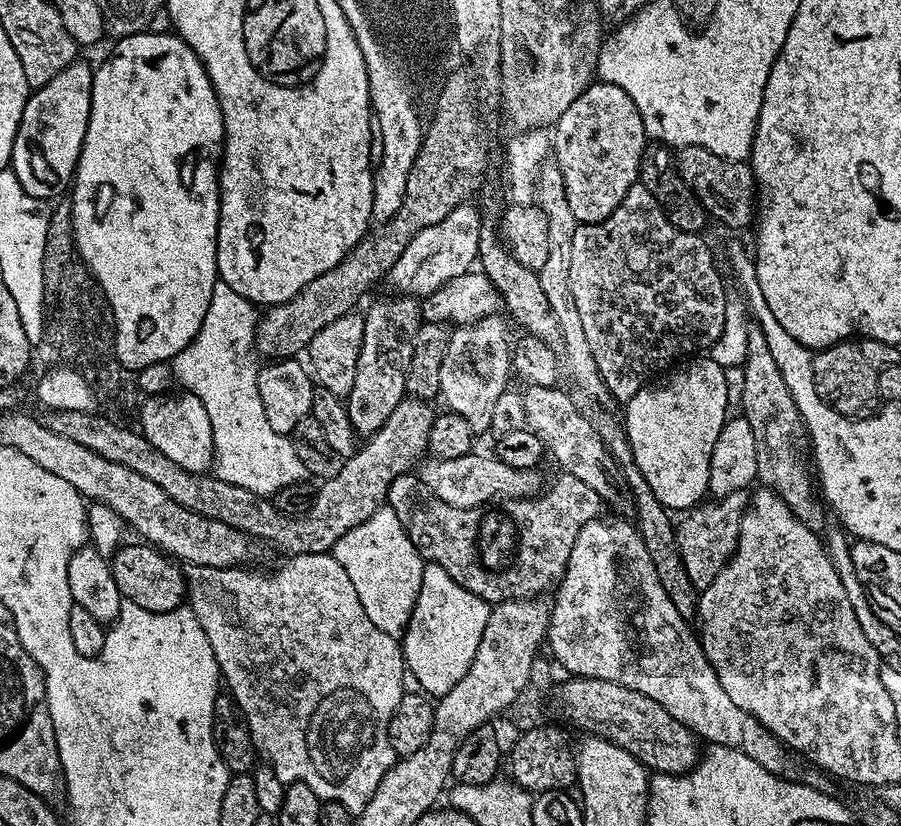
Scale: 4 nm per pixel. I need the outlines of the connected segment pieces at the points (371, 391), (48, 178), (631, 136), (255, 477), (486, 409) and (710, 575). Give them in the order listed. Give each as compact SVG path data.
M391 294L376 300L363 313L363 340L359 351L354 384L345 399L351 425L357 435L367 438L390 418L390 414L405 399L406 370L410 366L410 354L414 334L422 323L422 308L413 297Z
M78 58L66 70L54 74L46 86L35 89L29 95L26 106L22 110L22 122L18 126L18 134L14 138L12 163L10 169L21 183L22 189L34 198L45 202L60 198L69 191L76 174L76 163L82 150L82 142L86 138L86 126L90 122L90 106L92 105L92 73L93 65L88 65L84 58Z
M593 82L554 125L556 154L568 203L567 215L582 224L597 224L626 198L626 190L637 183L646 137L638 106L618 84Z
M217 279L216 285L214 286L214 294L210 294L210 306L206 306L206 318L202 318L202 322L199 324L200 329L198 330L198 334L170 361L170 367L173 373L180 374L180 372L184 372L183 391L196 396L202 402L202 406L206 406L206 414L210 418L210 426L212 427L212 454L214 457L214 475L216 479L250 490L255 496L271 498L282 486L301 483L308 476L308 471L306 470L306 466L302 466L302 462L298 462L298 454L294 454L294 446L292 445L291 439L288 436L283 436L274 430L270 430L270 422L266 422L266 414L262 410L262 398L258 394L258 382L256 381L258 368L257 365L248 364L248 355L253 355L254 345L256 343L257 319L257 305L246 298L242 298L242 294L238 294L238 290L230 290L230 286L226 286L224 280Z
M497 314L494 316L484 316L481 320L473 324L466 324L457 327L448 337L446 354L442 358L442 382L440 383L441 401L445 400L447 411L456 412L466 422L470 422L473 433L482 434L488 432L491 424L491 414L494 404L498 401L498 396L502 395L509 387L510 369L512 367L512 348L510 340L508 344L508 328L504 325L505 317Z
M746 490L721 497L719 500L708 500L689 509L681 521L675 525L676 547L682 558L683 568L693 585L698 590L704 589L714 580L729 557L736 552L737 538L740 533L740 517L750 499Z

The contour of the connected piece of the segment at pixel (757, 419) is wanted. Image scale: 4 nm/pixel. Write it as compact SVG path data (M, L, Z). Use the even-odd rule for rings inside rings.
M752 330L748 333L748 345L744 355L743 368L745 381L742 383L742 392L738 397L738 403L742 407L742 415L750 422L754 430L754 446L758 446L758 480L761 485L767 486L781 496L790 506L790 510L798 519L809 526L816 526L820 520L820 504L817 493L814 491L814 480L808 477L808 468L804 460L796 451L800 448L800 439L805 439L804 422L800 418L798 406L794 406L794 400L790 390L786 390L786 384L782 382L782 374L778 374L778 364L774 362L774 356L770 354L768 343L759 331Z

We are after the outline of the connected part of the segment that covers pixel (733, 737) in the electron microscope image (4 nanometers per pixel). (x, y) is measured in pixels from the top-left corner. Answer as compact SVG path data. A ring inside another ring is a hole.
M597 518L583 524L574 538L564 576L554 592L556 601L551 601L548 614L546 648L552 651L551 659L557 665L560 663L568 671L565 673L572 676L618 682L618 686L626 686L646 694L646 698L654 698L662 710L678 718L678 722L696 733L701 741L708 740L704 742L709 745L736 748L754 758L754 762L758 762L758 766L767 772L784 776L793 759L789 749L768 732L758 718L730 702L704 654L697 633L688 629L689 621L682 619L666 590L662 590L662 582L658 582L658 570L654 570L654 562L650 562L644 539L627 519L604 519Z

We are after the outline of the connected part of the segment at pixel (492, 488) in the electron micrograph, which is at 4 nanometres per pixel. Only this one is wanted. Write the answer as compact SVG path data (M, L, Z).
M469 454L462 458L445 460L429 459L429 464L424 464L418 469L421 485L436 499L455 508L483 508L502 500L531 498L541 491L539 471L506 466L506 462L497 460L492 454L476 455Z

